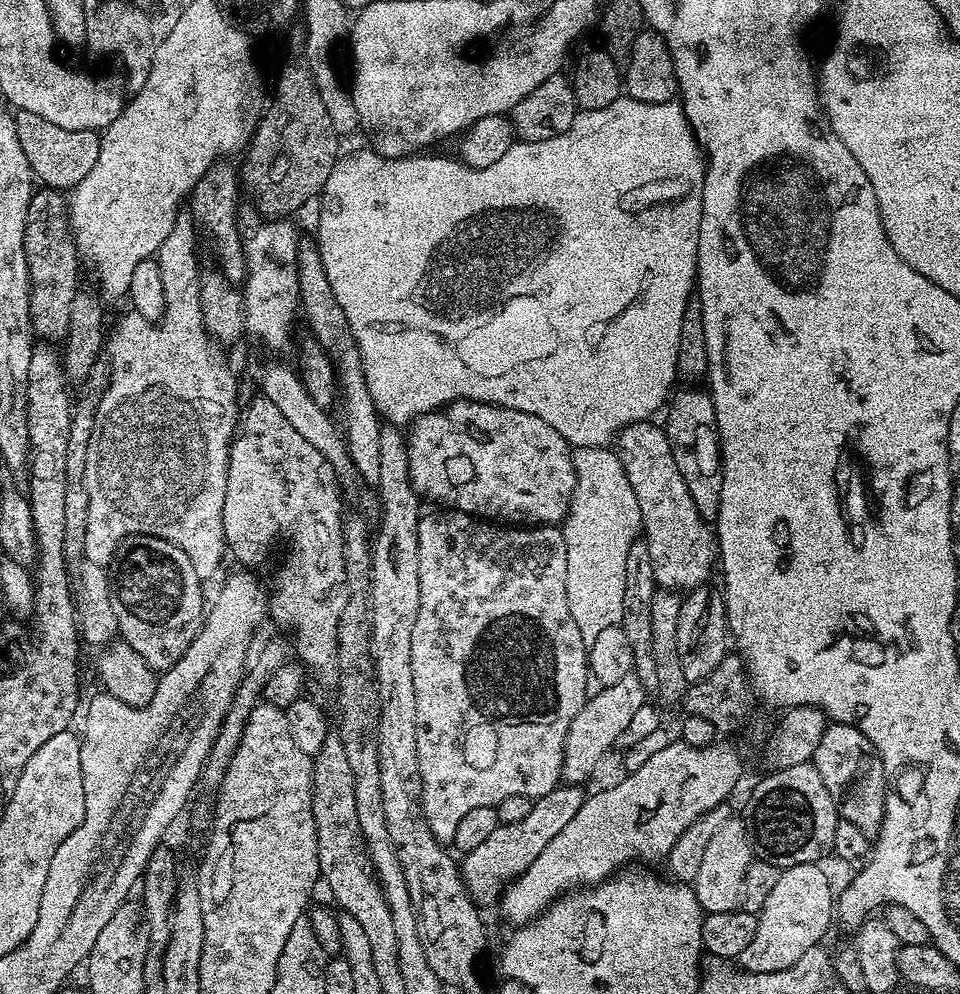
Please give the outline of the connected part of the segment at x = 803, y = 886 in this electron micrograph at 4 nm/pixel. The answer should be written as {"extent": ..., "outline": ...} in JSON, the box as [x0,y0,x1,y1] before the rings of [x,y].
{"extent":[738,863,832,972],"outline":[[[819,863],[790,866],[783,869],[774,890],[770,890],[770,898],[758,913],[756,921],[756,937],[746,950],[738,957],[738,964],[746,972],[777,972],[786,970],[802,958],[811,948],[821,943],[820,939],[828,932],[832,924],[832,884],[826,873],[820,869]]]}

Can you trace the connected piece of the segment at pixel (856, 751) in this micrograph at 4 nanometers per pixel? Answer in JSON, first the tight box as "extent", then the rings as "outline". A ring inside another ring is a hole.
{"extent":[810,723,886,838],"outline":[[[829,723],[810,762],[822,777],[822,786],[830,790],[839,819],[854,822],[858,830],[862,830],[870,838],[875,837],[880,831],[880,823],[884,820],[886,777],[882,758],[870,738],[866,738],[862,730],[849,724]]]}

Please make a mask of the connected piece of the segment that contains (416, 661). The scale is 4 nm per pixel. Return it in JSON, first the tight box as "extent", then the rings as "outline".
{"extent":[410,510,590,842],"outline":[[[436,510],[421,515],[418,522],[418,590],[420,591],[420,605],[418,606],[418,622],[414,622],[414,630],[410,634],[410,667],[414,674],[414,710],[416,711],[416,734],[418,736],[418,770],[420,771],[420,804],[422,805],[422,815],[427,823],[432,835],[441,842],[451,841],[454,830],[458,828],[458,822],[470,810],[479,808],[491,808],[498,805],[504,798],[510,795],[526,795],[531,798],[539,798],[550,794],[561,783],[560,771],[564,765],[564,739],[570,730],[570,722],[582,710],[585,700],[590,695],[590,675],[588,668],[589,645],[582,638],[582,633],[578,630],[578,625],[574,618],[570,618],[570,606],[566,602],[566,570],[567,570],[567,546],[564,541],[564,533],[556,526],[505,526],[500,522],[489,522],[483,518],[477,518],[466,512],[455,510]]]}

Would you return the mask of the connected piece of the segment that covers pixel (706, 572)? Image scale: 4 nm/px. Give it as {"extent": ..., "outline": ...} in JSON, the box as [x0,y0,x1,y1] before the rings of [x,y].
{"extent":[614,420,718,590],"outline":[[[643,420],[626,426],[614,441],[622,466],[630,478],[642,525],[642,540],[650,550],[650,562],[657,585],[664,590],[705,587],[718,564],[718,541],[713,525],[700,516],[682,474],[674,462],[665,429]]]}

